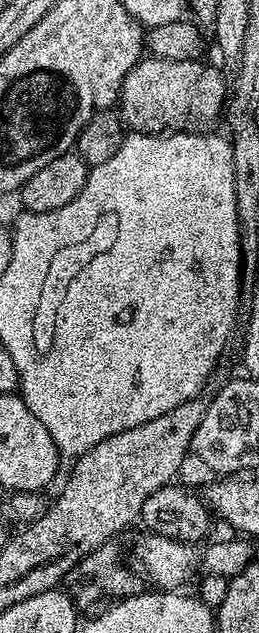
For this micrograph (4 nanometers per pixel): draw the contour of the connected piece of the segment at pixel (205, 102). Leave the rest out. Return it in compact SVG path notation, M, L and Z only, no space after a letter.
M144 57L125 76L123 89L119 92L117 103L118 113L124 123L136 134L182 134L184 132L203 132L208 129L207 122L222 115L225 103L229 98L229 82L215 66L206 66L206 61L192 60L161 60L160 58Z

